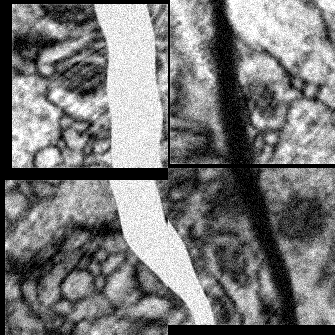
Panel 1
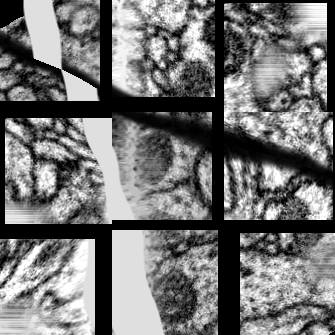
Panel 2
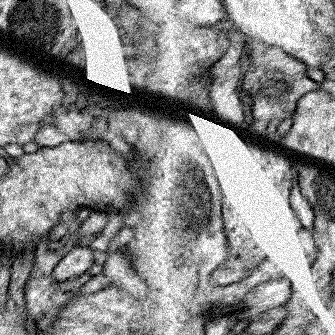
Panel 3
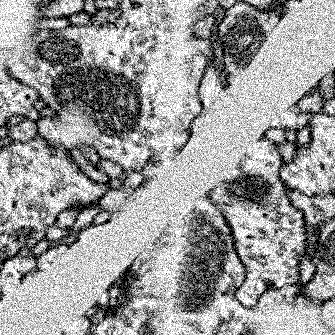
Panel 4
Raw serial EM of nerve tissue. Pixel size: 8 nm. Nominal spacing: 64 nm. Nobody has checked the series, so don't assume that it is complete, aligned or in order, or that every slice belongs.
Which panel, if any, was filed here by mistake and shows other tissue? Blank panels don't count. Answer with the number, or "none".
none

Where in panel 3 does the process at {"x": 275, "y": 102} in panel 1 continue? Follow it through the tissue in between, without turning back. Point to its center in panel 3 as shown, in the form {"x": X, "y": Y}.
{"x": 280, "y": 82}

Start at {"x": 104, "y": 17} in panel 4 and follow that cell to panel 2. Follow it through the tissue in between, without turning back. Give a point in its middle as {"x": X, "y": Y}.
{"x": 282, "y": 99}

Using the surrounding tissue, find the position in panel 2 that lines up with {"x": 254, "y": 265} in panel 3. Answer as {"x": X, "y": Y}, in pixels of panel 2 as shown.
{"x": 61, "y": 321}

